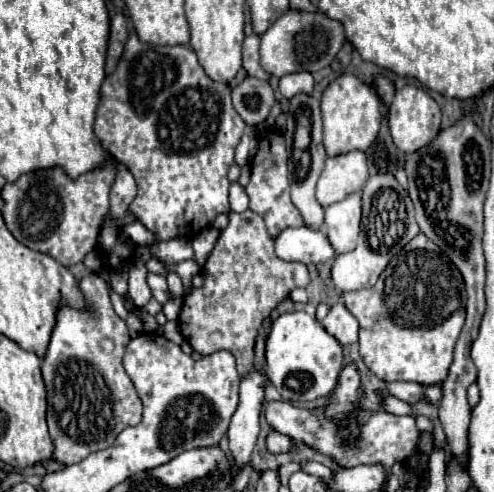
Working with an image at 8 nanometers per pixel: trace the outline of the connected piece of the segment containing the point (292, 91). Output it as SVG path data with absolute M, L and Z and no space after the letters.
M289 73L279 79L279 91L285 99L293 99L297 93L313 91L313 75L311 73Z

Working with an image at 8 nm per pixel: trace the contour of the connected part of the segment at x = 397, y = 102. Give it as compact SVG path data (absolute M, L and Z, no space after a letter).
M405 85L399 89L393 97L393 103L389 107L389 131L393 137L393 143L403 153L415 153L417 149L425 147L433 137L437 137L441 129L441 109L435 103L435 99L417 85Z

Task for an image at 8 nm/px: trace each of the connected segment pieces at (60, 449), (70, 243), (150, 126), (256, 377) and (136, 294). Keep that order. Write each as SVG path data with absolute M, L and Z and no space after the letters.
M89 273L79 281L79 289L85 299L85 309L81 311L71 305L61 305L57 309L51 341L41 361L43 381L47 387L47 427L53 441L51 459L61 465L73 465L77 461L83 461L89 453L107 449L109 445L113 445L115 437L125 427L133 427L141 421L141 411L143 411L141 399L121 363L125 347L131 337L127 333L125 321L113 315L113 305L109 297L111 285L97 273Z
M107 159L101 167L89 173L83 173L77 179L71 179L61 167L51 167L51 169L39 169L39 171L25 173L15 183L5 183L5 187L1 189L1 197L5 201L3 219L7 223L7 229L25 247L47 253L65 267L73 267L81 263L85 255L97 247L99 229L103 227L103 219L109 215L109 191L115 181L115 173L117 173L115 161Z
M131 33L115 73L101 85L95 135L101 147L133 173L137 195L129 205L129 213L155 235L155 243L175 237L191 239L209 227L219 213L229 213L227 171L235 163L233 153L243 129L245 121L241 121L231 105L231 87L209 79L197 55L187 45L157 47L139 41L139 37Z
M251 369L241 377L239 385L239 407L231 417L229 425L229 449L239 467L247 463L251 451L255 447L259 435L259 417L261 405L265 401L265 381L267 375L263 371Z
M133 263L129 271L129 295L137 307L145 307L151 299L151 291L144 281L144 272L148 272L144 263Z

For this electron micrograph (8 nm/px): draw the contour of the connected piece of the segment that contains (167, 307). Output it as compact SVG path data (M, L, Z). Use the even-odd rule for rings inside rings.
M180 297L169 301L163 306L163 313L168 321L175 321L178 319L182 305L183 297Z

